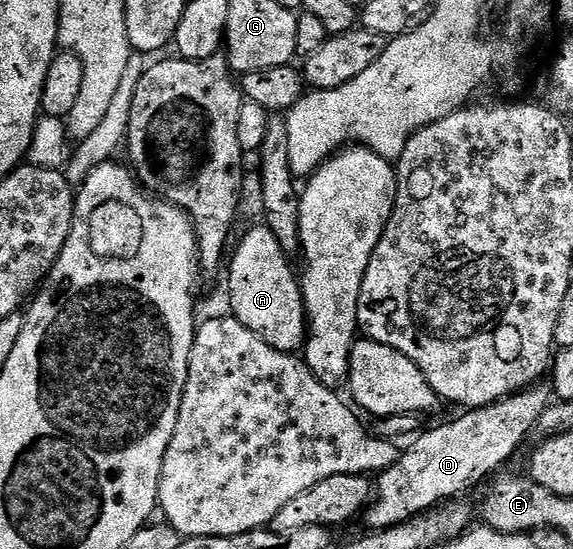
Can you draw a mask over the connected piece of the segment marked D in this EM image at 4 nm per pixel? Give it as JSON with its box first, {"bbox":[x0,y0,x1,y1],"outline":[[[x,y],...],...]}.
{"bbox":[363,383,551,531],"outline":[[[541,383],[534,384],[530,388],[523,389],[519,393],[512,393],[511,396],[504,397],[502,401],[496,401],[482,409],[462,412],[460,414],[462,417],[457,417],[454,421],[439,426],[438,429],[429,429],[425,434],[422,432],[414,436],[408,442],[409,450],[406,448],[401,458],[390,469],[384,469],[376,478],[375,500],[363,514],[363,521],[370,525],[368,528],[380,531],[402,525],[404,521],[410,521],[412,517],[417,517],[429,509],[435,509],[442,503],[460,498],[465,495],[461,493],[467,492],[476,481],[489,476],[492,478],[498,472],[496,469],[504,461],[509,461],[516,455],[517,448],[525,441],[525,436],[532,429],[538,428],[539,415],[543,415],[543,411],[551,404],[550,390],[548,388],[545,390],[543,386],[544,384]]]}

